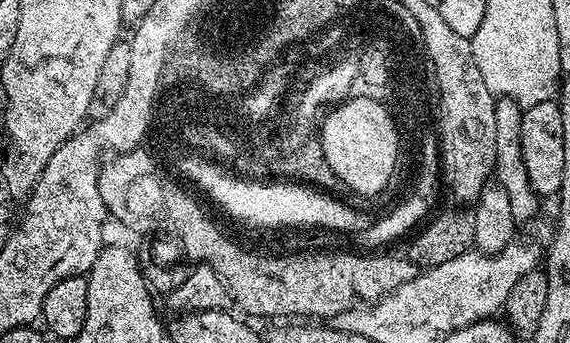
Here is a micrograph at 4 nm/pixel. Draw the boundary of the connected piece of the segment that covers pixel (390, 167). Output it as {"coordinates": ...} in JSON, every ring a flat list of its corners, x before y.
{"coordinates":[[353,101,347,103,346,109,332,111,330,125,324,126,321,137,324,156,339,182,362,197,384,192,390,176,399,168,394,161,394,129,390,117,371,101]]}

